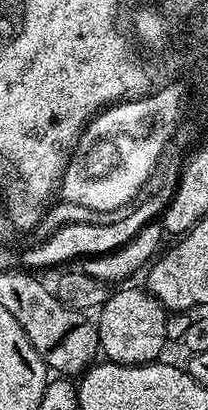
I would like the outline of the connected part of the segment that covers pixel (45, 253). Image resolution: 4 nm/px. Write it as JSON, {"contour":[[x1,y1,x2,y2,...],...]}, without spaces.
{"contour":[[174,145,164,148,162,156,158,159,158,168,154,170,153,176,160,179,160,193,149,198,143,206,130,218,126,218,123,222,117,222,116,225,98,225,98,224,65,224,62,228,57,228,51,235,47,236,42,242,35,242,33,245,27,246,22,255,21,266,29,269,31,272,41,272,41,267,58,267,70,265,73,259,79,261,85,260,91,255,103,255,109,251,114,251,117,247,122,247,132,237,136,237,136,233,140,233,140,229,144,229,149,223,155,222,165,211,166,206,170,204,170,199,174,195,174,188,178,185,178,177,182,173,184,166,184,155,177,151]]}

